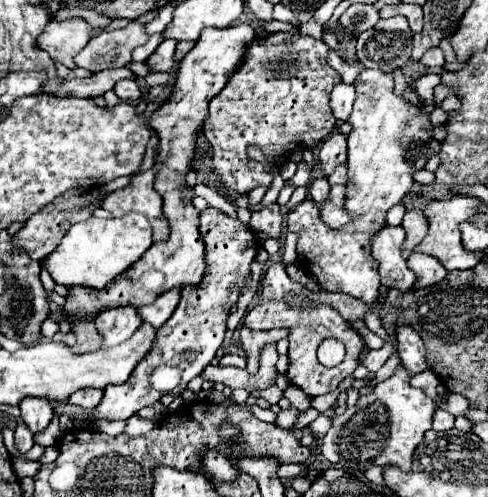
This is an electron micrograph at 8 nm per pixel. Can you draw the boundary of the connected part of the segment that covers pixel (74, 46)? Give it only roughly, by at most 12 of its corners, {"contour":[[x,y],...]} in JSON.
{"contour":[[81,18],[55,20],[37,36],[37,48],[75,70],[73,56],[93,28]]}

